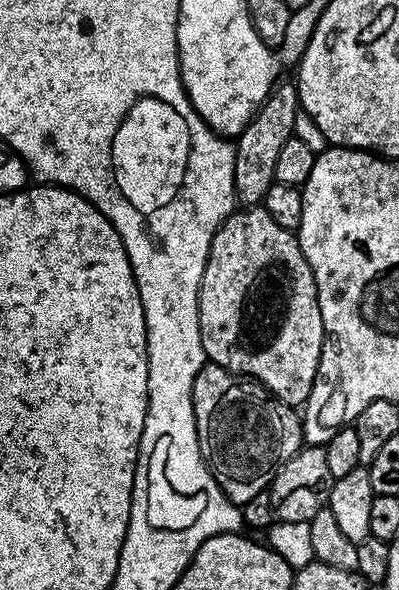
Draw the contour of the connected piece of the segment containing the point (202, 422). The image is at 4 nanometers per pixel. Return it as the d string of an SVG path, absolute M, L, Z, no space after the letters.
M212 362L206 363L195 378L193 413L197 419L197 441L201 447L201 457L217 479L221 491L234 505L244 506L249 500L260 497L272 484L278 467L289 461L302 447L303 420L298 413L296 416L293 412L296 411L290 405L280 399L270 398L264 387L248 379L238 378L234 373L225 368L218 368Z

